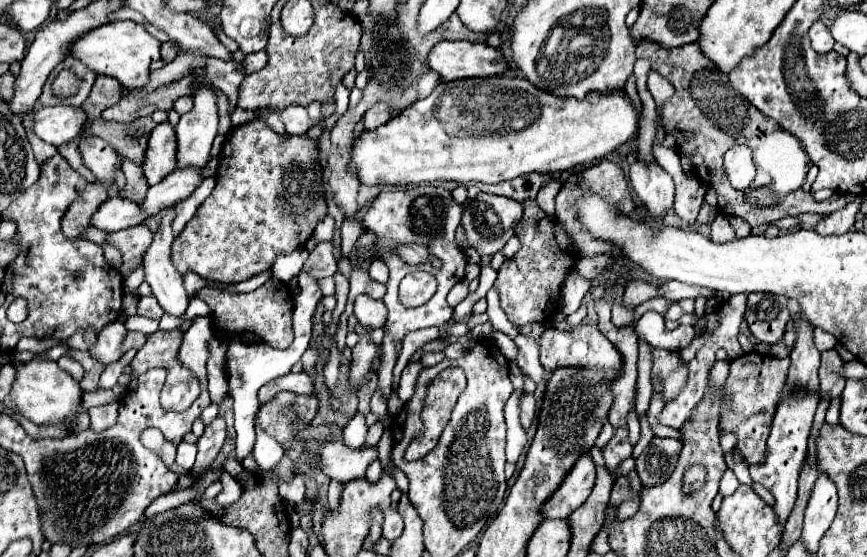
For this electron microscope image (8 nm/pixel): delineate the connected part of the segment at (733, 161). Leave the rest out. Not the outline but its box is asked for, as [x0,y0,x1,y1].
[724,146,756,190]

